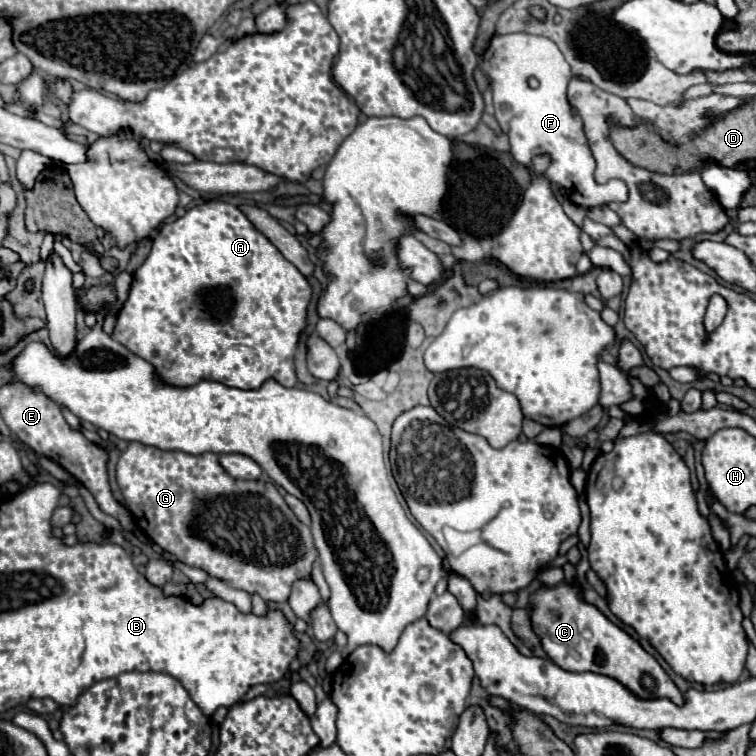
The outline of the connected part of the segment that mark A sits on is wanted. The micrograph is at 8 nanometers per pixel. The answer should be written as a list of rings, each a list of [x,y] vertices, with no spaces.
[[[205,202],[205,204],[199,204],[191,210],[187,210],[187,214],[181,216],[179,220],[167,222],[157,232],[157,236],[153,238],[153,248],[151,248],[147,260],[133,274],[129,298],[125,300],[125,304],[117,316],[113,338],[117,342],[121,342],[123,346],[127,346],[133,354],[151,362],[155,366],[157,374],[167,384],[173,384],[173,386],[193,386],[201,380],[215,380],[215,382],[223,382],[225,386],[251,390],[251,388],[259,388],[267,378],[273,378],[283,386],[295,386],[297,384],[293,363],[295,346],[299,342],[301,330],[307,324],[309,300],[311,300],[311,286],[305,280],[305,276],[289,260],[283,258],[283,254],[269,242],[269,238],[263,232],[259,232],[237,206],[227,204],[227,202]]]

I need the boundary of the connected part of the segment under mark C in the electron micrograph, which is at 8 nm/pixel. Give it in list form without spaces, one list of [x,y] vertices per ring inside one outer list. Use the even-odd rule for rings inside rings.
[[[577,576],[573,582],[563,580],[551,588],[541,586],[535,590],[529,596],[529,616],[545,654],[563,670],[605,674],[619,680],[639,698],[671,698],[675,704],[683,704],[679,688],[661,668],[661,664],[649,652],[645,652],[635,638],[605,618],[599,608],[583,600]]]

